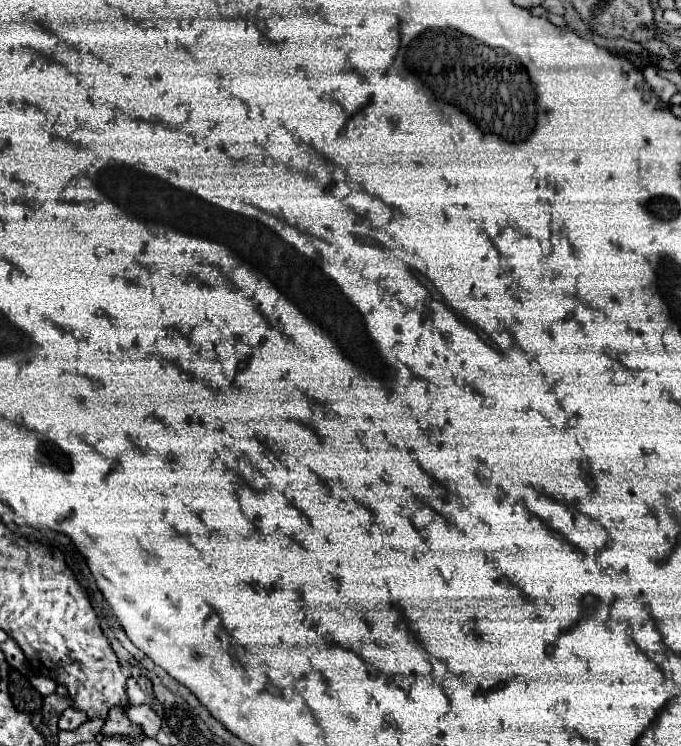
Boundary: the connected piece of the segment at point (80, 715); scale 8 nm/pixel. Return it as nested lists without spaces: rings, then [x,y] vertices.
[[[68,708],[64,710],[64,714],[60,716],[60,730],[76,730],[80,724],[84,724],[88,720],[88,716],[84,712],[78,712],[76,708]]]

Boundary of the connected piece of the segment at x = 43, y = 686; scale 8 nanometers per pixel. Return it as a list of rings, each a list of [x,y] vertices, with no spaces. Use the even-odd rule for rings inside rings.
[[[30,676],[30,684],[42,694],[42,696],[48,696],[48,694],[52,694],[52,692],[56,692],[56,682],[52,680],[52,678],[48,678],[48,676]]]

